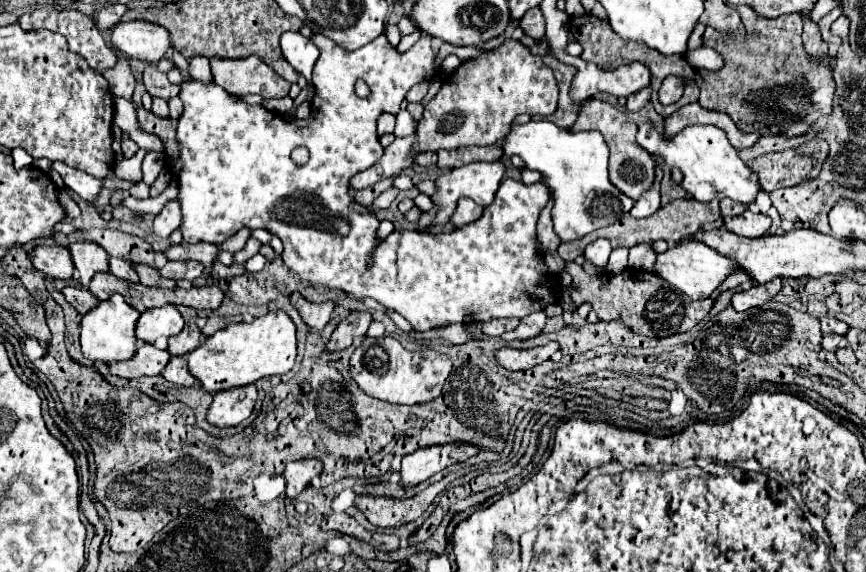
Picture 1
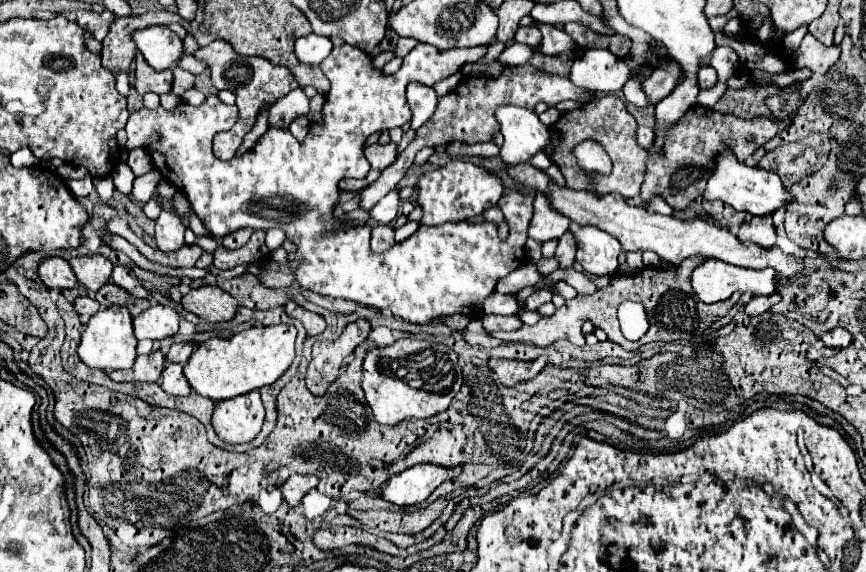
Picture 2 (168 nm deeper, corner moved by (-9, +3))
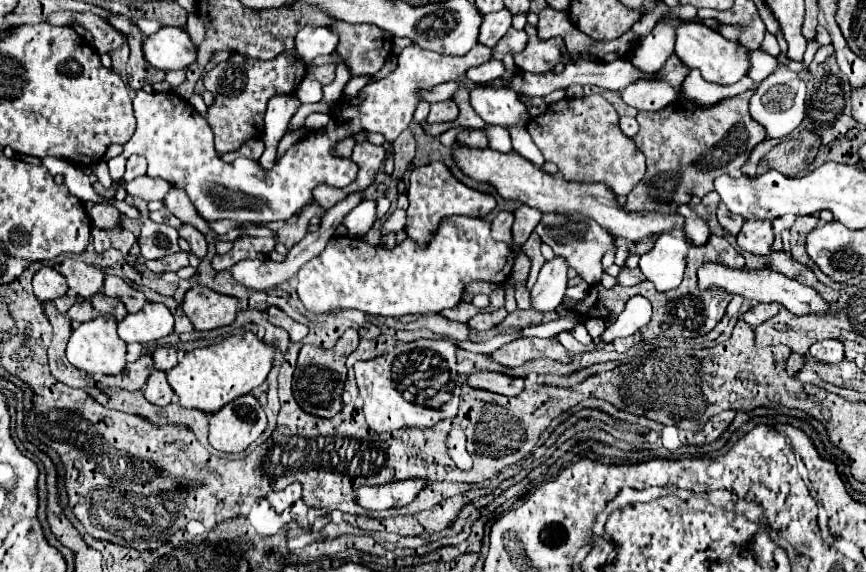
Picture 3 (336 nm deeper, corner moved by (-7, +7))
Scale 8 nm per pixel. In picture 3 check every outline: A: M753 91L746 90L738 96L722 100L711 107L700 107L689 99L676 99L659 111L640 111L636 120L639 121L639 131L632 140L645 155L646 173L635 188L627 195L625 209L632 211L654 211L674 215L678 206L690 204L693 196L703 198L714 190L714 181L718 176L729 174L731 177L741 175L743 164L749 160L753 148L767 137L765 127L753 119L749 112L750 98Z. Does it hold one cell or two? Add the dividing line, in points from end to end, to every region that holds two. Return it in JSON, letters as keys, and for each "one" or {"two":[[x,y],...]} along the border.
{"A":"one"}

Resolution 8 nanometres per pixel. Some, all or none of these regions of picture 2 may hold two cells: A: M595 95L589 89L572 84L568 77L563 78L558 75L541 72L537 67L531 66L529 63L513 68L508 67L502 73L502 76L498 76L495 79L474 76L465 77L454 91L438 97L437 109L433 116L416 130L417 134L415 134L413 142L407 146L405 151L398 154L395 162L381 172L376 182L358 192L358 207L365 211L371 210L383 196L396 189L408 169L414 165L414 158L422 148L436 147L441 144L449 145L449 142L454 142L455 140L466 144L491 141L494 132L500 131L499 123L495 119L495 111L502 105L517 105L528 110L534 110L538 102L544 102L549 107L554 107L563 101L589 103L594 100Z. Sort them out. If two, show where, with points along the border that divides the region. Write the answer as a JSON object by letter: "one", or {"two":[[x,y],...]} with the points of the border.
{"A":"one"}

